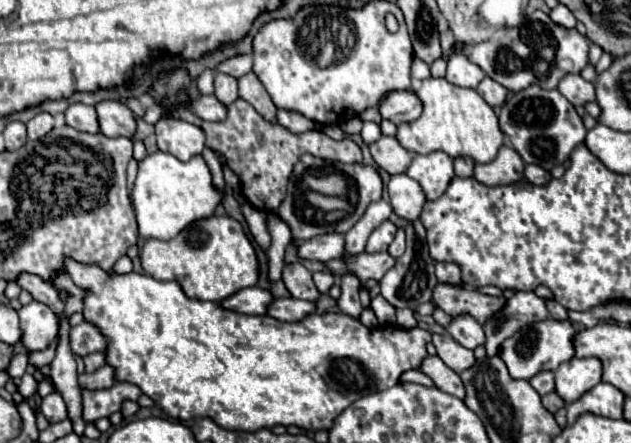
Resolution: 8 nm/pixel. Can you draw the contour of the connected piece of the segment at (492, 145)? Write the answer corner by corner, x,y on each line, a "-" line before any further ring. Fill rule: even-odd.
423,79
417,85
415,95
423,103
423,113
413,123
403,123
397,127
397,141
413,153
443,151
449,157
471,157
477,163
487,163
495,159
495,153
503,145
503,133
497,123
495,111
475,89
463,89
451,85
447,79

